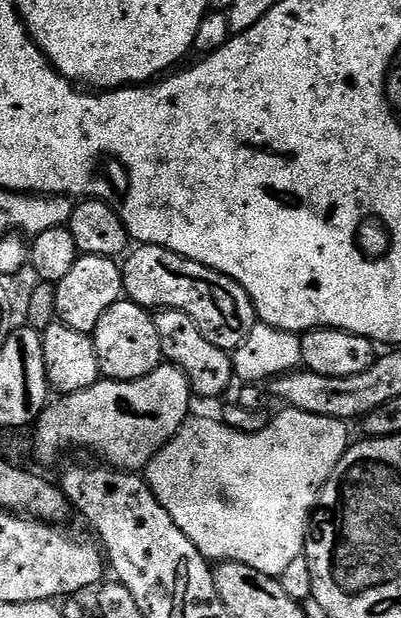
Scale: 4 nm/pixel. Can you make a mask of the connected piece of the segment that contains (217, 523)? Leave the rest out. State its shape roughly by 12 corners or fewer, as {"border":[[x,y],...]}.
{"border":[[189,417],[146,467],[209,563],[304,553],[349,423]]}

